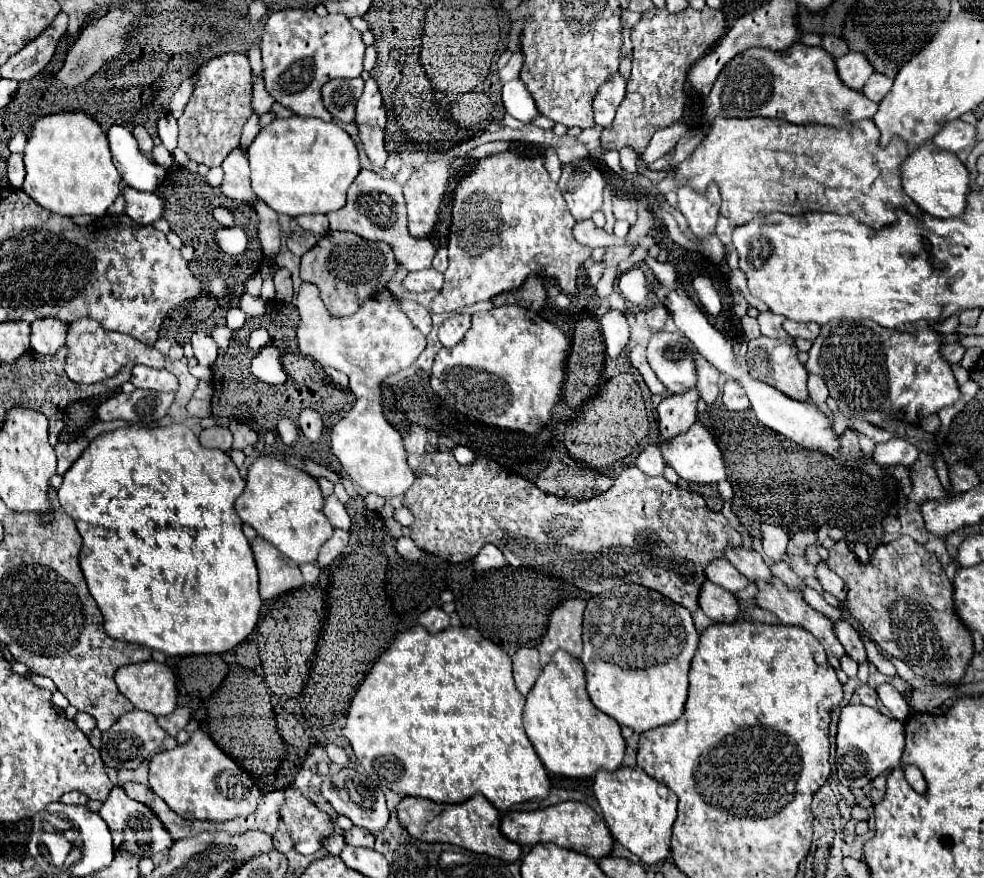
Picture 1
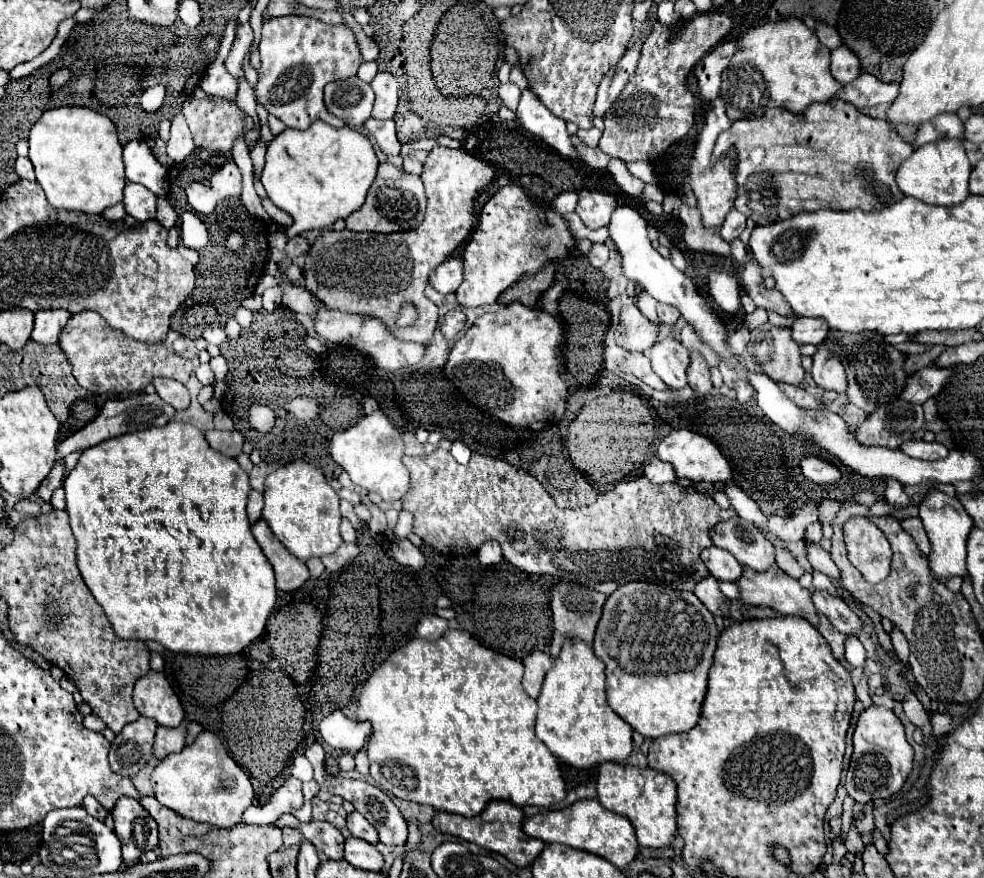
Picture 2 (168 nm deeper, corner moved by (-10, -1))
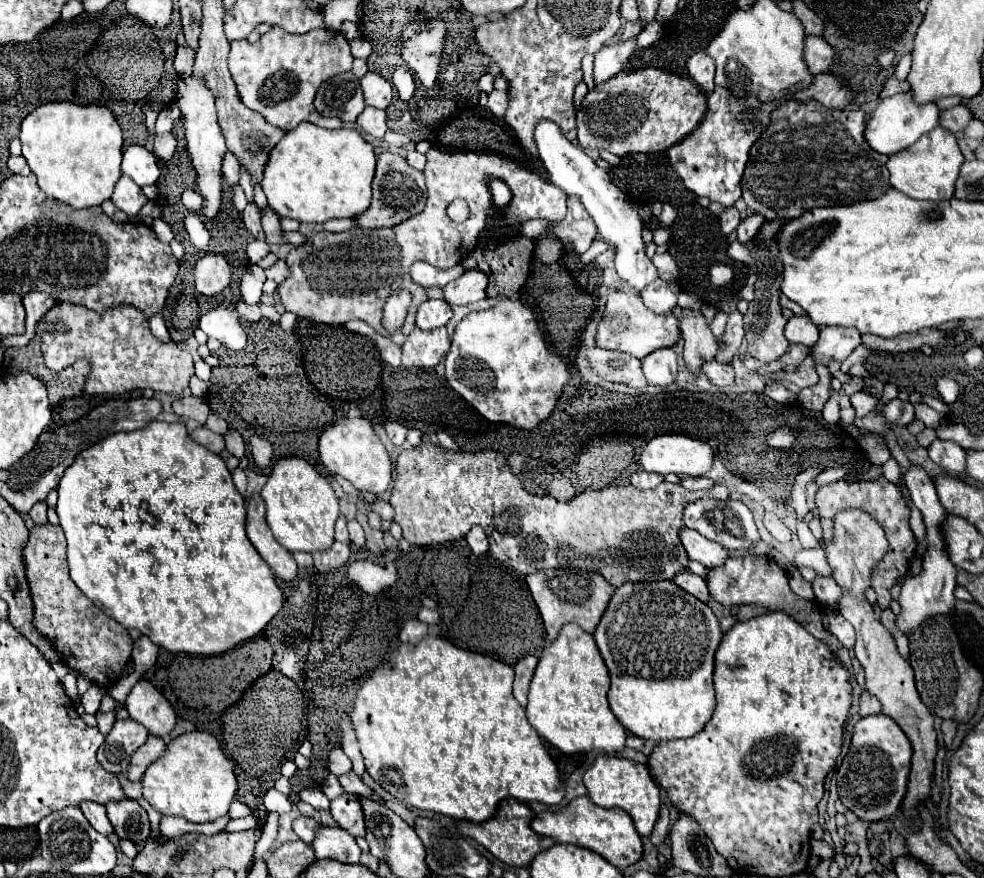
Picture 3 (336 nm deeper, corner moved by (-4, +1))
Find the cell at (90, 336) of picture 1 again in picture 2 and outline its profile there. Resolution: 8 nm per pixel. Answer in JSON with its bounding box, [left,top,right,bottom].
[59,312,193,392]

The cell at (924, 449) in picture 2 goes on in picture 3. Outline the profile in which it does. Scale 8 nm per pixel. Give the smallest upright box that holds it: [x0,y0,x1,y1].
[927,440,965,476]

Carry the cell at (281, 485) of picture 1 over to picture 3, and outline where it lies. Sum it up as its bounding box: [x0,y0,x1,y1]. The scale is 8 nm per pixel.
[261,456,339,552]

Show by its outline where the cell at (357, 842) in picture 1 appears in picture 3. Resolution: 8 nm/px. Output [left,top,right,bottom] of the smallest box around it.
[331,794,365,836]

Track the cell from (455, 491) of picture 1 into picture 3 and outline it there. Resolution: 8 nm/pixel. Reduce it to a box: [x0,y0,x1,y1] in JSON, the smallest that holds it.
[391,442,729,586]

